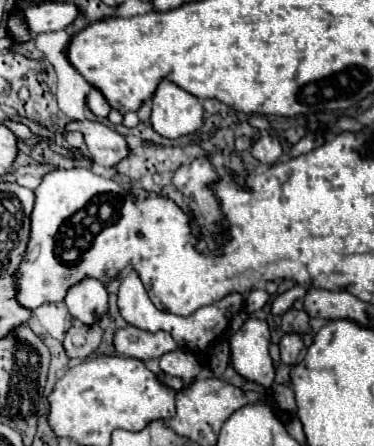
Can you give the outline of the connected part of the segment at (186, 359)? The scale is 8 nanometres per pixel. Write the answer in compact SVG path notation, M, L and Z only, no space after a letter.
M173 350L167 352L159 358L159 366L165 374L169 376L177 376L185 382L191 382L199 376L199 372L203 370L203 362L191 354L191 352L183 352L183 350Z

